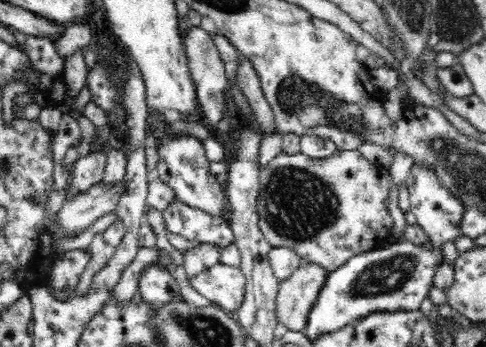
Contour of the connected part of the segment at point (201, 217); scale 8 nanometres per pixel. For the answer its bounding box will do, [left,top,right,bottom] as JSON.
[164,197,235,248]

